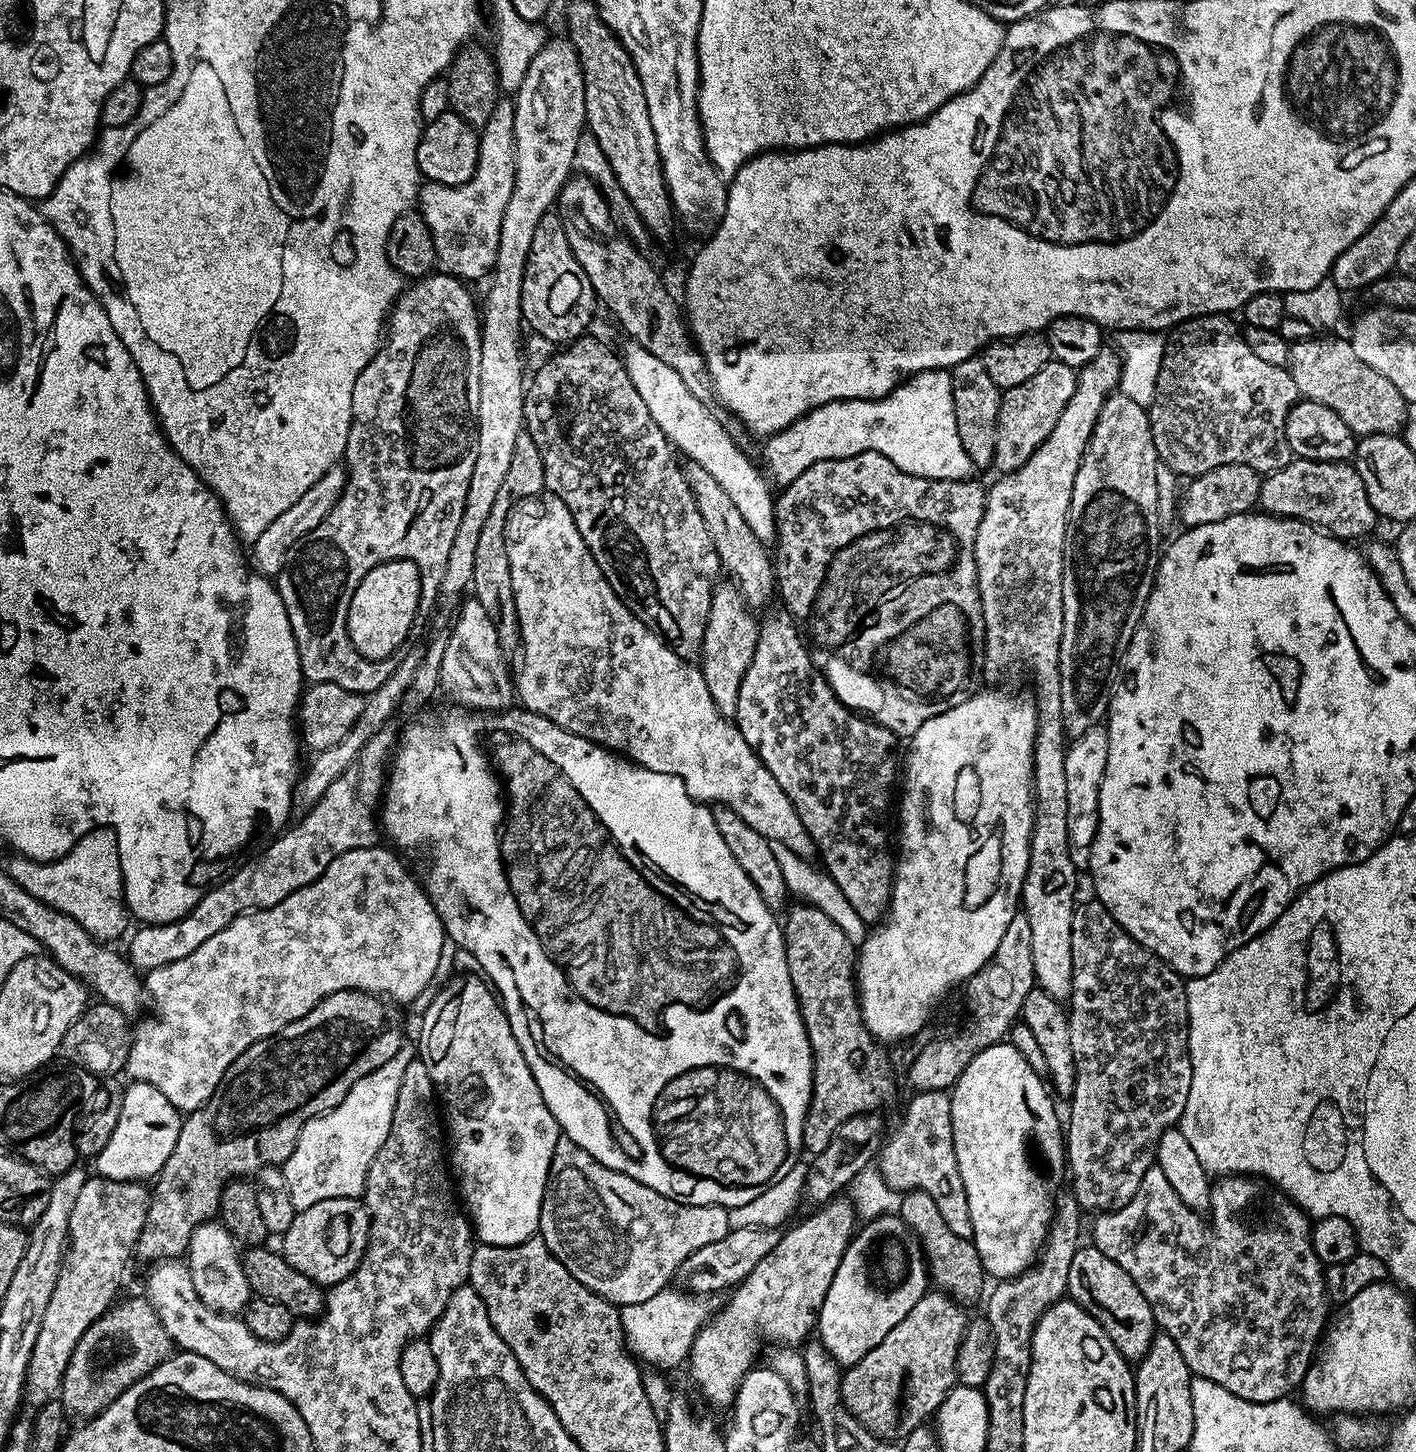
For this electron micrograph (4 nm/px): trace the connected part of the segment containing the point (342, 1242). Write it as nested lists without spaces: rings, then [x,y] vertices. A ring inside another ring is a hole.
[[[326,1198],[326,1202],[314,1202],[306,1210],[296,1213],[290,1230],[282,1233],[282,1254],[294,1270],[306,1274],[315,1284],[331,1286],[342,1282],[362,1262],[368,1248],[372,1219],[367,1206],[360,1198]]]

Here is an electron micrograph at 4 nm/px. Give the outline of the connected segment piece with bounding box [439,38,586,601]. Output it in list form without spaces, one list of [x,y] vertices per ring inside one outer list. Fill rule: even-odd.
[[[561,38],[561,40],[549,39],[538,50],[536,57],[528,64],[526,70],[526,78],[522,78],[522,82],[516,88],[514,93],[514,144],[516,150],[516,170],[514,172],[514,190],[510,190],[510,202],[506,204],[506,214],[502,216],[502,234],[498,238],[498,254],[496,255],[496,264],[492,267],[490,273],[490,281],[492,285],[488,288],[488,297],[485,298],[484,304],[482,300],[482,323],[480,325],[480,337],[482,338],[482,366],[478,366],[478,450],[474,458],[474,470],[470,474],[470,486],[466,490],[466,506],[462,506],[462,522],[458,522],[458,531],[454,534],[454,542],[450,546],[450,558],[446,562],[446,574],[440,583],[439,599],[452,600],[459,594],[463,588],[467,589],[472,582],[474,574],[474,550],[478,546],[478,538],[482,534],[482,525],[486,523],[486,518],[490,515],[490,509],[494,506],[494,497],[498,495],[498,489],[502,487],[502,482],[506,478],[506,470],[510,470],[510,461],[514,458],[514,442],[518,442],[518,438],[525,431],[524,426],[524,393],[526,391],[526,376],[524,380],[524,368],[526,369],[526,360],[522,355],[522,335],[520,336],[520,326],[522,328],[522,278],[526,270],[526,258],[530,254],[530,245],[534,242],[534,229],[538,227],[538,222],[542,222],[544,216],[549,215],[553,211],[554,205],[560,199],[560,191],[568,177],[573,175],[576,167],[576,151],[578,150],[578,138],[585,135],[586,125],[586,90],[584,89],[584,75],[582,74],[582,66],[578,62],[578,54],[571,40]]]

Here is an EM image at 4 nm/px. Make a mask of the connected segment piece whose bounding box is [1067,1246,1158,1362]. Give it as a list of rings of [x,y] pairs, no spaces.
[[[1095,1246],[1077,1248],[1074,1262],[1070,1262],[1067,1295],[1081,1304],[1096,1319],[1098,1326],[1102,1326],[1102,1330],[1106,1330],[1106,1338],[1114,1342],[1125,1360],[1139,1362],[1148,1353],[1158,1331],[1150,1302],[1142,1298],[1142,1290],[1138,1290],[1134,1278],[1130,1278],[1118,1262],[1110,1262],[1102,1250]]]

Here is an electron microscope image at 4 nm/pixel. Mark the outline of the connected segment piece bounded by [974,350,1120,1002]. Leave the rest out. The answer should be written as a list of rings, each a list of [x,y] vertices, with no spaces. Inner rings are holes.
[[[1101,350],[1095,358],[1076,373],[1074,398],[1066,402],[1066,410],[1058,418],[1054,430],[1026,458],[1018,470],[1001,475],[1000,481],[987,489],[984,498],[984,513],[978,526],[974,558],[976,559],[976,585],[980,591],[980,605],[984,619],[984,667],[1008,668],[1021,660],[1032,671],[1036,683],[1034,703],[1038,713],[1036,718],[1036,741],[1032,759],[1032,790],[1036,813],[1032,819],[1030,838],[1030,858],[1024,879],[1022,911],[1030,922],[1030,950],[1034,958],[1036,983],[1050,998],[1061,1002],[1072,995],[1072,951],[1070,950],[1070,930],[1072,929],[1072,909],[1078,903],[1076,897],[1076,876],[1078,870],[1070,862],[1070,846],[1066,834],[1066,737],[1062,714],[1062,694],[1060,693],[1060,643],[1062,642],[1062,578],[1064,577],[1064,539],[1066,522],[1070,510],[1070,494],[1074,490],[1074,474],[1084,457],[1094,422],[1098,422],[1098,410],[1106,398],[1120,386],[1120,358],[1115,351]]]

